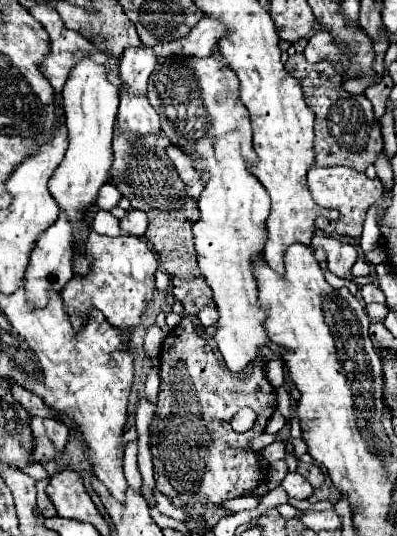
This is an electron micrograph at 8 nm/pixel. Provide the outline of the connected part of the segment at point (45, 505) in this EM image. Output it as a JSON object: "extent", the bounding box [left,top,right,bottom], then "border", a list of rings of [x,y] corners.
{"extent":[37,479,57,519],"border":[[[47,479],[37,483],[37,509],[39,509],[39,513],[41,513],[43,517],[49,519],[49,517],[55,517],[57,513],[55,513],[55,507],[53,507],[51,499],[49,499],[47,493],[45,493],[45,487],[47,487]]]}

